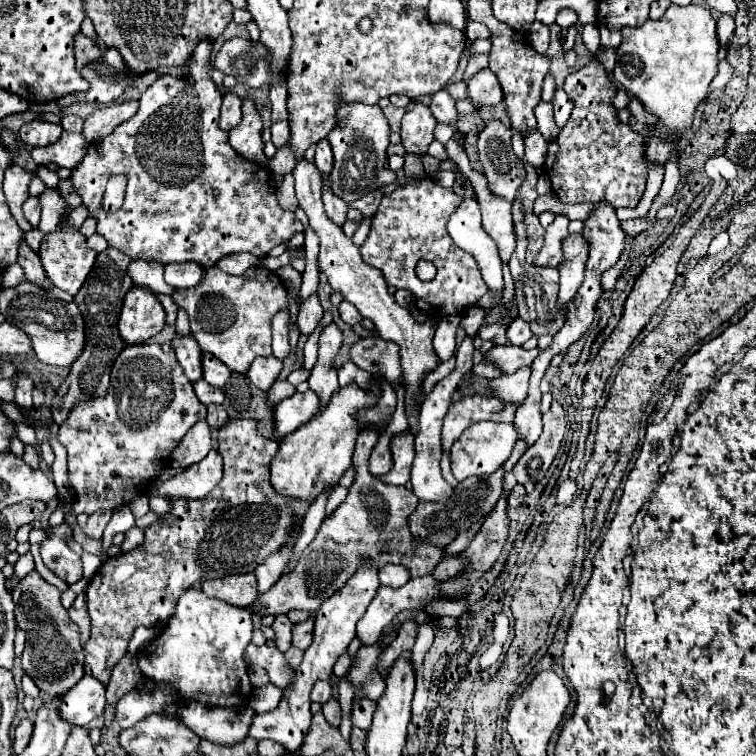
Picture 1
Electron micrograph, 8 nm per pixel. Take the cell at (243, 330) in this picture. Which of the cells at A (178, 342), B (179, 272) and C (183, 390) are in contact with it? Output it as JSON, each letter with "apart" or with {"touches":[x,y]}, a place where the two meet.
{"A":{"touches":[196,341]},"B":{"touches":[194,283]},"C":"apart"}

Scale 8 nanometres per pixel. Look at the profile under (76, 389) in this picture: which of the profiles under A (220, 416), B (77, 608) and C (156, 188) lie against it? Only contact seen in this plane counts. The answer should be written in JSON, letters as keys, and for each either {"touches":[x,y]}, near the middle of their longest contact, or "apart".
{"A":"apart","B":"apart","C":{"touches":[121,252]}}

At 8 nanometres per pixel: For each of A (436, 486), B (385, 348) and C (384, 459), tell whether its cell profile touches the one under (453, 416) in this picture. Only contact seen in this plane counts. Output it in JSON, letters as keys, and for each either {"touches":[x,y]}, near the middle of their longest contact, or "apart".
{"A":{"touches":[441,428]},"B":"apart","C":"apart"}

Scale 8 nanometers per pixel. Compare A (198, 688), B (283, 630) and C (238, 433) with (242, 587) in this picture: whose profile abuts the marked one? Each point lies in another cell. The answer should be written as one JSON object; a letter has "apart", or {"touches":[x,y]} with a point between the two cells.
{"A":{"touches":[223,600]},"B":"apart","C":{"touches":[225,576]}}

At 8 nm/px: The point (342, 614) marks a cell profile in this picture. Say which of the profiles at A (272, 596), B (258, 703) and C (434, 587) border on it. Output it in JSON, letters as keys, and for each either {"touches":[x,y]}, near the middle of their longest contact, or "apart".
{"A":{"touches":[345,581]},"B":{"touches":[273,708]},"C":{"touches":[366,610]}}

